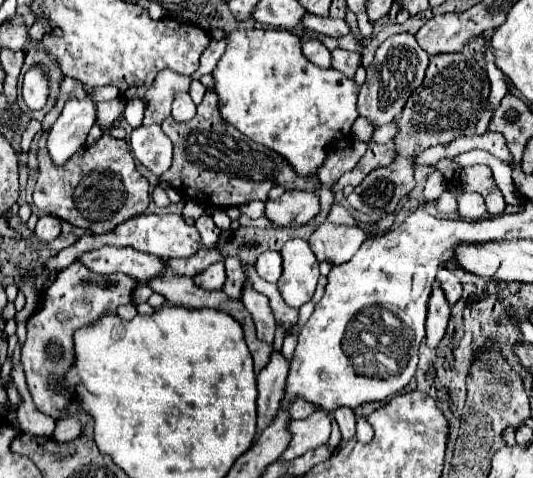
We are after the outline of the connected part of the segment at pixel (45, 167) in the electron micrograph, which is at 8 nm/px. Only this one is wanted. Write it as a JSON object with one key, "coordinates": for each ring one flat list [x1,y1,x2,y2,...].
{"coordinates":[[46,136,38,142,38,182,34,190,34,206,44,214,54,214,74,226,94,234,106,234,118,224,136,214,142,214,150,204,148,180,136,170,130,148,124,140,102,136,94,146,84,146,64,166,56,168,44,150]]}

